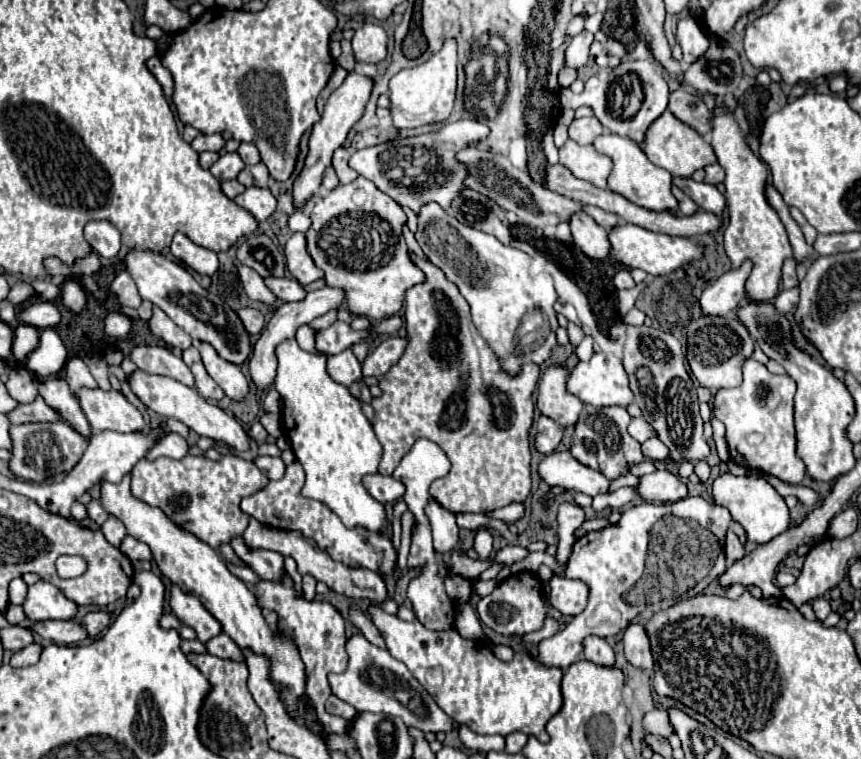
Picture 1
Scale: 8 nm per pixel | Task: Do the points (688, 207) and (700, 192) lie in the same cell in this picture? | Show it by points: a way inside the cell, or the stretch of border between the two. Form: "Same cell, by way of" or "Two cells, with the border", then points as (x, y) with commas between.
Two cells, with the border (673, 186), (680, 188), (683, 191), (683, 194), (686, 194), (687, 196), (689, 196), (689, 198), (692, 198), (698, 204), (699, 210)

